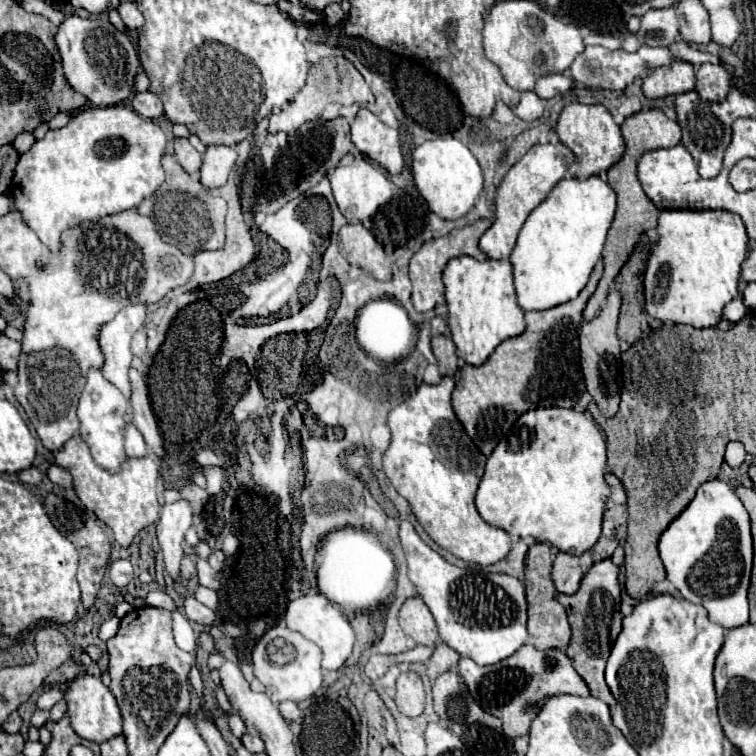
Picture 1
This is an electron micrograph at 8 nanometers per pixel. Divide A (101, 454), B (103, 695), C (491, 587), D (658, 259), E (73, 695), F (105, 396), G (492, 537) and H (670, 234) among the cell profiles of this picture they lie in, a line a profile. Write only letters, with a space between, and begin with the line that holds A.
A F
B E
C
D H
G

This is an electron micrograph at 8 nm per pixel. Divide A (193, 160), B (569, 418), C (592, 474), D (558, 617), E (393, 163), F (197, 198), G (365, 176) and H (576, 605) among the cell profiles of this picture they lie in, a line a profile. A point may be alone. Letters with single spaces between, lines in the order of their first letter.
A
B C
D
E
F
G
H

